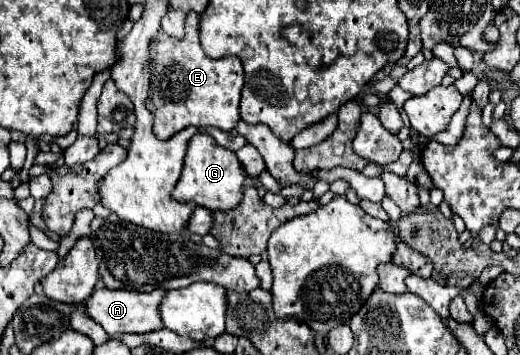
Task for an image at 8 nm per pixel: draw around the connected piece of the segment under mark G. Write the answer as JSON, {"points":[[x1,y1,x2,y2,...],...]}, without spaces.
{"points":[[196,134,188,142,188,154,184,158,182,176,172,192,172,196,180,202,196,202,208,210,234,210,242,202,246,174,236,158,236,154,228,148,218,146,210,134]]}

